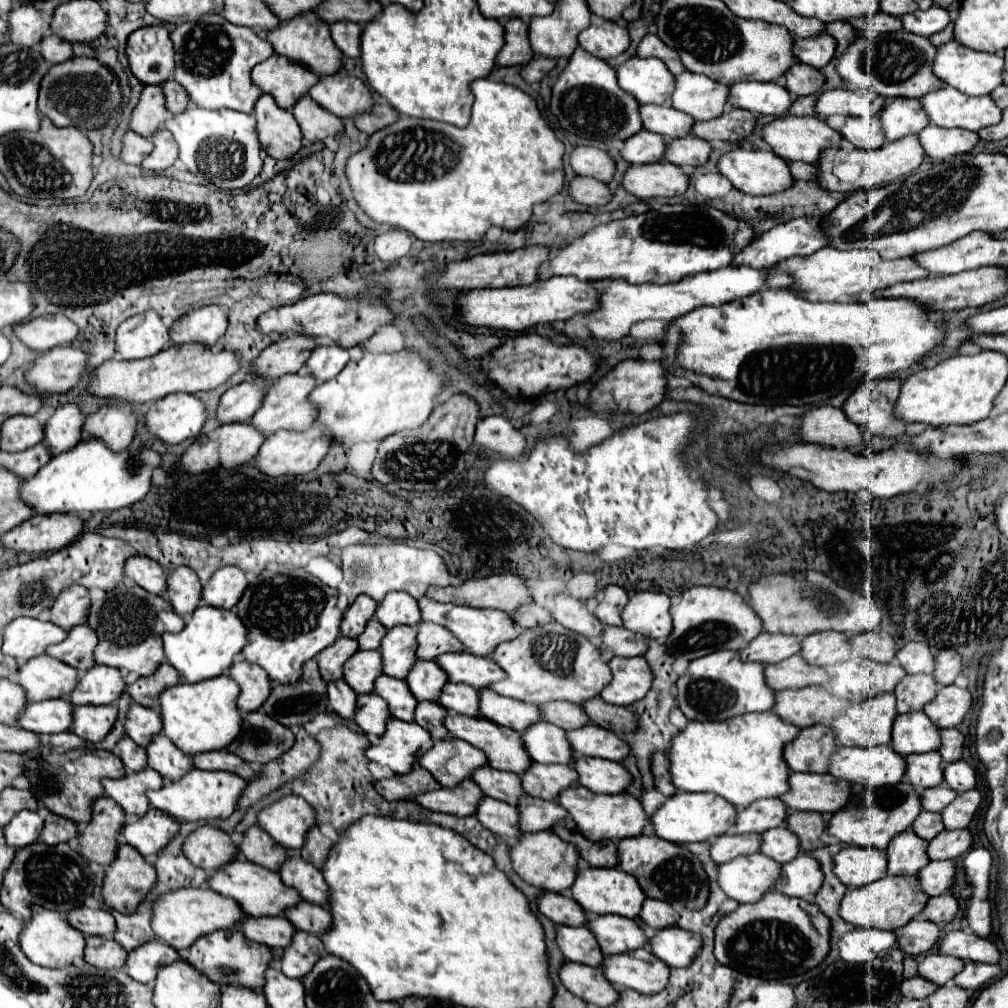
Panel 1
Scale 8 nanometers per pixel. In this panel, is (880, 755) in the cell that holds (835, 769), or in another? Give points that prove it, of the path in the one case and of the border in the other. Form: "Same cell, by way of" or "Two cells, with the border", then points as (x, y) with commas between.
Same cell, by way of (840, 763)

